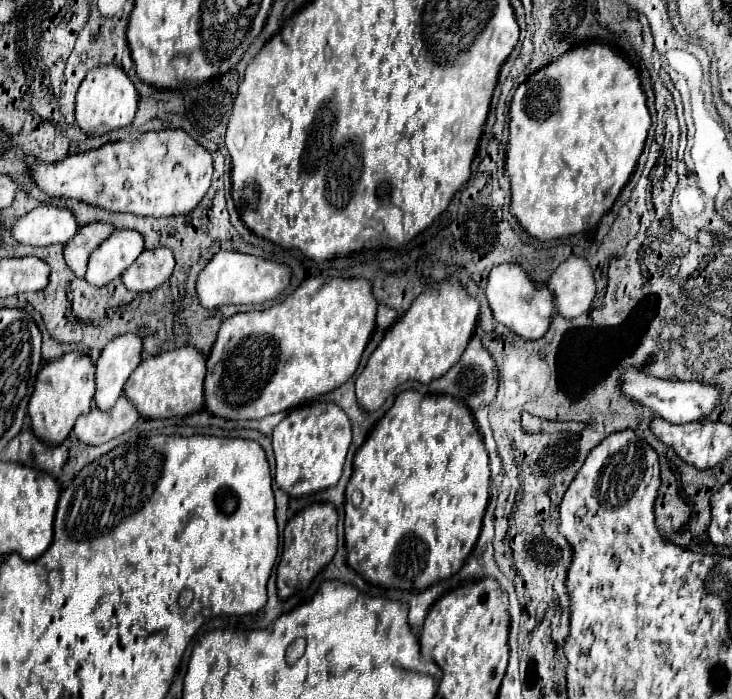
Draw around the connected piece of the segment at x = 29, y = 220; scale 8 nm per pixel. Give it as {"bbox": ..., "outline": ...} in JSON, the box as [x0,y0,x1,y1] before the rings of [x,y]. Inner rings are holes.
{"bbox":[14,204,78,246],"outline":[[[40,204],[14,226],[14,238],[28,246],[68,244],[78,232],[78,222],[72,210]]]}

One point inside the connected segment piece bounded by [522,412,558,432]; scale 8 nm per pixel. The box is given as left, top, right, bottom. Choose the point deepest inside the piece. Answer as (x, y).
(530, 423)

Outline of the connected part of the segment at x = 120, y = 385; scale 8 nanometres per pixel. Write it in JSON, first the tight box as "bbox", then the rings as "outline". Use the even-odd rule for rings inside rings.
{"bbox":[96,334,142,410],"outline":[[[136,334],[116,336],[106,344],[96,362],[96,396],[100,410],[110,410],[120,398],[128,376],[142,362],[142,340]]]}

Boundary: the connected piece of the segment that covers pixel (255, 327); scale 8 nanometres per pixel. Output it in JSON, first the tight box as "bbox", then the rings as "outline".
{"bbox":[204,278,378,420],"outline":[[[310,278],[310,280],[304,280],[286,300],[266,308],[266,310],[260,310],[260,312],[242,312],[242,314],[234,314],[232,318],[224,320],[222,326],[220,326],[220,332],[218,332],[218,338],[214,342],[214,348],[208,356],[208,374],[206,374],[206,382],[204,382],[204,396],[206,396],[206,408],[214,414],[214,416],[220,416],[220,418],[226,418],[226,420],[260,420],[264,416],[270,416],[270,414],[278,414],[278,412],[286,412],[286,410],[292,410],[296,406],[302,406],[306,404],[306,400],[314,400],[338,386],[342,386],[344,382],[350,380],[350,376],[356,372],[358,364],[360,364],[360,356],[372,336],[372,330],[376,326],[376,308],[378,308],[378,302],[374,298],[374,292],[372,292],[372,284],[364,278],[332,278],[330,282],[320,282],[320,278]]]}

